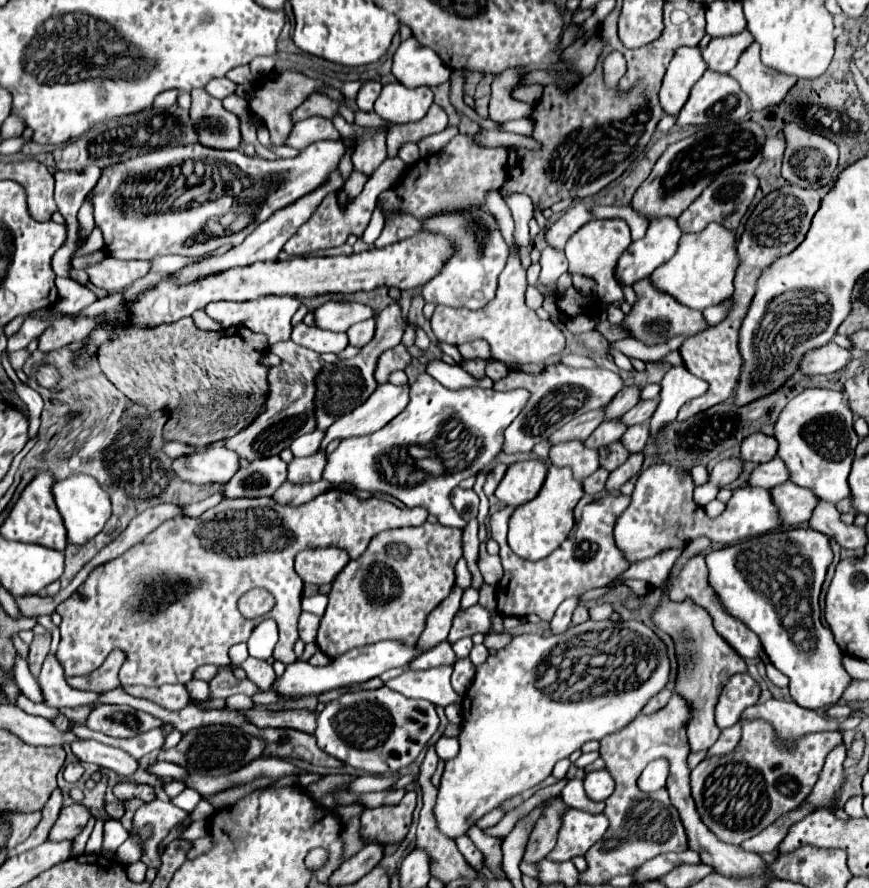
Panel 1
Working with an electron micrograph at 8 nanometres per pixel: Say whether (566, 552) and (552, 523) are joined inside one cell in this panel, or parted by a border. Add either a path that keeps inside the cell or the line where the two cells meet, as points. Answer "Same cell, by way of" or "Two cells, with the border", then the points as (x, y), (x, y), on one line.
Two cells, with the border (515, 507), (509, 521), (508, 544), (524, 560), (538, 561), (547, 558), (566, 540), (575, 524), (579, 501), (585, 494)

